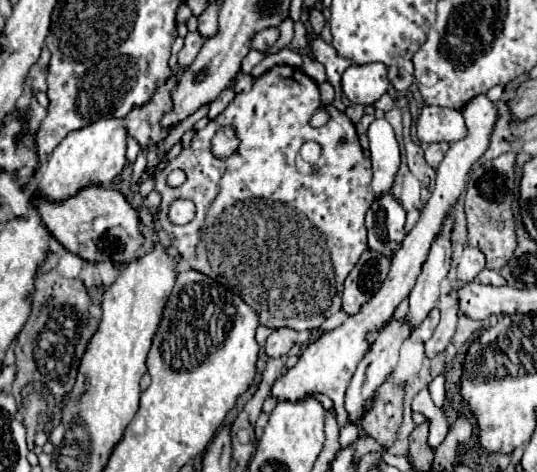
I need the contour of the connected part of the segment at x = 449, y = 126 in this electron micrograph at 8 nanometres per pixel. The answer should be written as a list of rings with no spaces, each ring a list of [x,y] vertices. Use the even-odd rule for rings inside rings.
[[[424,105],[418,117],[418,139],[422,143],[438,143],[438,141],[460,141],[466,133],[464,117],[456,109]]]

